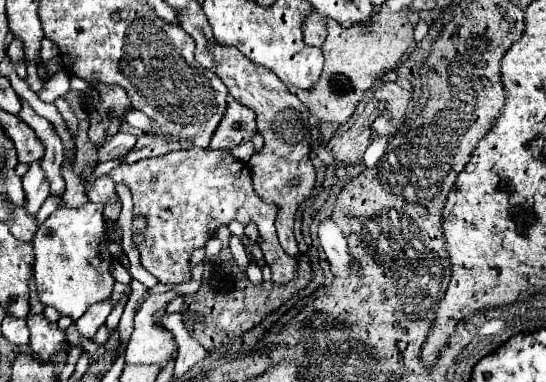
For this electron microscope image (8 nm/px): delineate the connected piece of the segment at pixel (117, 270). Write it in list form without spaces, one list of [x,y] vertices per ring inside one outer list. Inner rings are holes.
[[[118,260],[113,261],[113,264],[111,265],[111,274],[113,278],[118,282],[121,282],[123,284],[131,283],[132,276]]]

